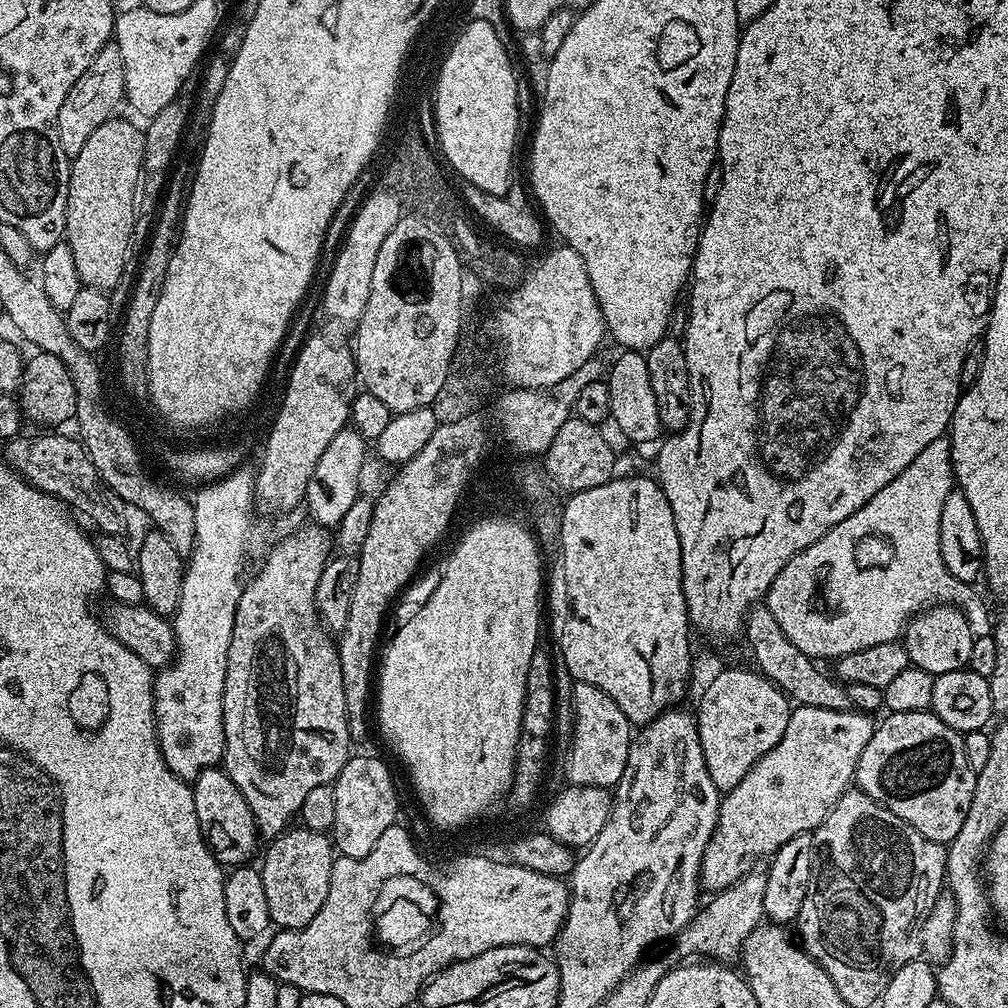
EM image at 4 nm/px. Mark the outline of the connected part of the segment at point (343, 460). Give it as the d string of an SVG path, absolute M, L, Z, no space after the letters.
M345 426L322 450L322 458L318 458L318 466L314 466L312 480L306 486L303 503L308 504L308 512L313 521L321 526L336 526L340 519L354 506L361 495L360 475L364 472L364 448L366 441L351 426Z

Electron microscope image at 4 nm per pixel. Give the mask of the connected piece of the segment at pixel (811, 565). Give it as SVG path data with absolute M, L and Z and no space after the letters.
M942 435L934 442L930 442L930 446L926 446L926 450L922 450L922 454L918 454L918 458L914 458L914 462L910 462L910 466L906 466L906 470L902 470L902 474L898 474L898 478L894 478L894 482L890 482L890 486L882 486L882 490L878 490L878 494L874 494L874 498L870 498L866 502L866 506L854 510L854 514L850 514L850 518L838 522L838 526L834 526L826 534L822 534L822 538L818 538L818 542L806 546L806 550L794 554L794 558L790 558L790 562L786 562L786 566L782 566L782 574L778 574L778 578L774 578L774 582L770 586L766 597L766 605L774 618L778 620L778 624L782 626L783 633L786 634L787 638L790 638L790 642L798 646L798 650L802 654L815 658L817 661L829 660L829 662L835 662L841 656L854 654L854 650L866 650L866 646L878 646L882 642L900 640L909 620L917 612L931 608L934 604L951 604L953 608L958 608L966 618L973 637L992 635L993 613L988 613L983 598L974 590L976 588L971 583L959 581L958 578L952 577L950 570L946 568L946 563L942 560L938 528L941 525L942 506L945 505L947 496L953 490L952 442L947 435Z

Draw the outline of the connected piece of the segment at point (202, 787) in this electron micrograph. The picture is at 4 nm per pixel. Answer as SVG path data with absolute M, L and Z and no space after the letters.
M223 767L202 770L191 781L192 797L194 798L194 814L198 814L198 826L202 830L202 838L208 841L208 849L216 855L224 866L244 866L256 852L256 819L242 798L242 790L234 786L234 782Z

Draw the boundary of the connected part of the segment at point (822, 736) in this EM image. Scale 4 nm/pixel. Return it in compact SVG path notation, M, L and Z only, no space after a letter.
M808 705L793 707L790 722L786 722L786 734L782 734L782 742L778 742L778 746L774 746L774 750L767 752L750 770L750 774L746 774L746 778L742 778L742 782L738 782L738 786L734 786L734 790L723 793L720 809L718 810L716 829L706 846L706 854L702 858L702 866L700 867L701 889L705 893L715 894L724 888L729 888L731 884L738 882L738 878L742 878L748 872L753 871L759 865L756 864L759 860L767 861L771 858L778 851L781 844L790 842L790 838L794 838L803 832L815 833L816 829L820 827L821 822L826 818L826 814L830 814L830 810L838 802L838 798L842 798L842 794L849 791L850 785L853 783L856 775L858 758L862 754L862 750L866 750L866 742L870 742L876 726L877 721L866 712L857 712L855 710L839 712L838 710L819 709L817 706Z

